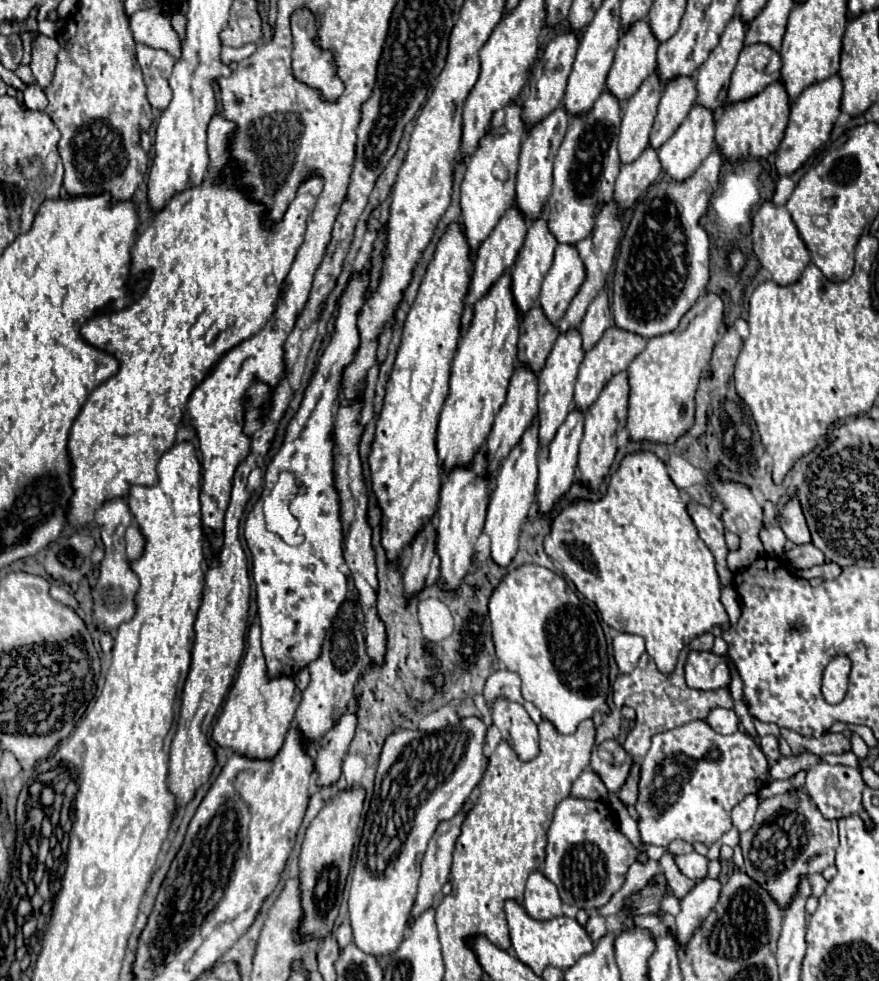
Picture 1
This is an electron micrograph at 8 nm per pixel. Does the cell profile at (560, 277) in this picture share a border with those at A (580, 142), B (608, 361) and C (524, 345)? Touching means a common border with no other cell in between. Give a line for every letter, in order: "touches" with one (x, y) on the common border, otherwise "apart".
A: touches (566, 243)
B: apart
C: touches (545, 315)

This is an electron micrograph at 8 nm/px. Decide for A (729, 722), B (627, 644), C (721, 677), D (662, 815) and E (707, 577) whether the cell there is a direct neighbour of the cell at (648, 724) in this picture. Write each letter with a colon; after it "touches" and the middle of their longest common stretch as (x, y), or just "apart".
A: touches (718, 707)
B: touches (635, 666)
C: touches (697, 688)
D: touches (667, 730)
E: touches (657, 666)

